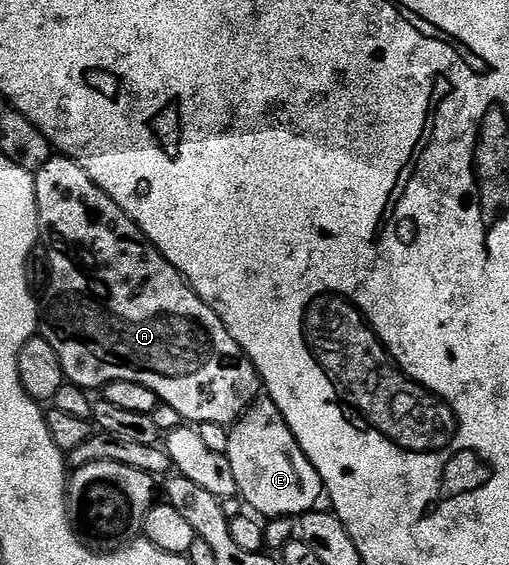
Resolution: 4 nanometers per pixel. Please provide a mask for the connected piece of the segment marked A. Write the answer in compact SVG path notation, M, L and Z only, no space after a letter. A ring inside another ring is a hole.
M61 154L51 155L50 160L33 173L33 177L40 244L41 247L46 247L46 256L50 259L50 272L48 271L48 283L44 293L46 301L43 299L40 304L40 335L48 342L48 346L52 346L52 350L56 350L56 358L60 358L60 366L67 381L87 390L101 390L112 382L140 382L140 386L148 386L148 390L152 390L152 394L156 394L161 403L172 406L172 410L178 411L183 421L191 425L197 426L204 422L233 425L234 421L239 420L251 404L259 399L264 385L254 363L244 354L232 334L228 334L222 319L194 293L186 279L155 250L149 238L130 221L128 214L120 210L120 206L116 206L116 202L112 202L112 198L108 198L108 194L104 194L104 190L100 190L100 186L96 186L96 182L92 182L92 178L88 178L88 174L80 170L80 166L76 166L76 162Z

